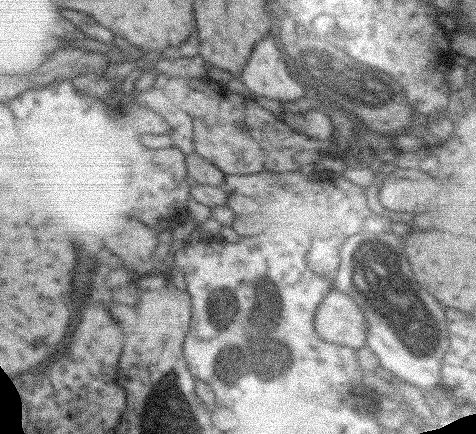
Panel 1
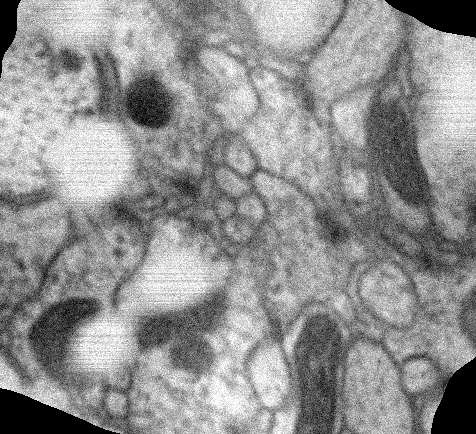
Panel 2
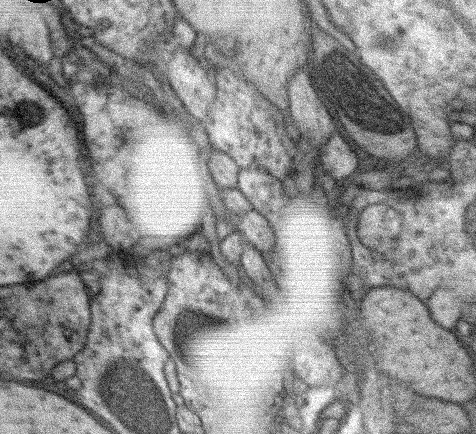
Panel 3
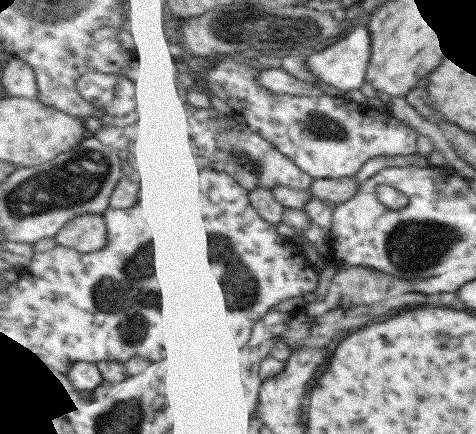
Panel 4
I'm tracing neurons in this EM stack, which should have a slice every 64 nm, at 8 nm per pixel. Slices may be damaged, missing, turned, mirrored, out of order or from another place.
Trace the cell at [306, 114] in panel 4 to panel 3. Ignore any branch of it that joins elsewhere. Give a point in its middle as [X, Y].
[234, 120]

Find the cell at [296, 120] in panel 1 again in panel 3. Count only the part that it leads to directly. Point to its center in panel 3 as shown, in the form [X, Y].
[336, 158]

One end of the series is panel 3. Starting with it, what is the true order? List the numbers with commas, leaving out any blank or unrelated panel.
3, 2, 1, 4

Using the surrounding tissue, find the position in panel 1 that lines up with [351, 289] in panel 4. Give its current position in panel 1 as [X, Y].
[130, 235]

